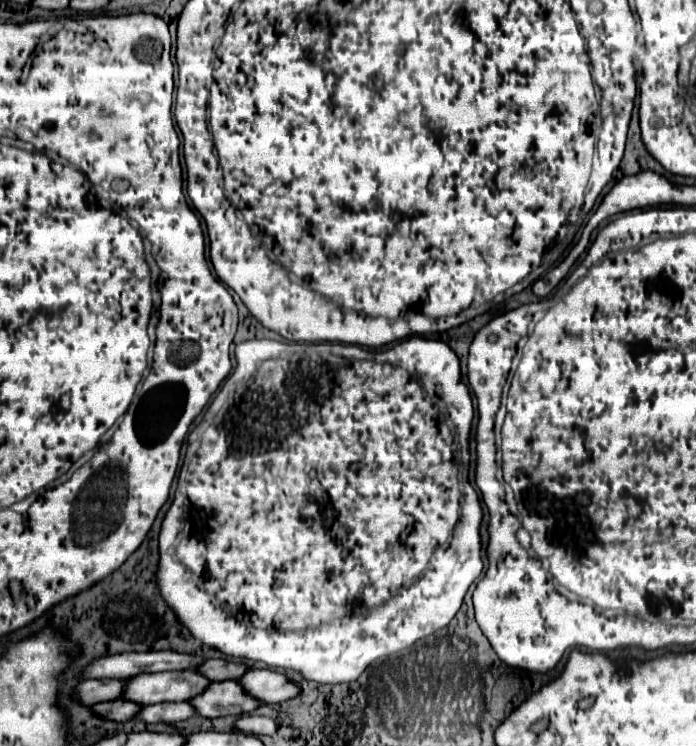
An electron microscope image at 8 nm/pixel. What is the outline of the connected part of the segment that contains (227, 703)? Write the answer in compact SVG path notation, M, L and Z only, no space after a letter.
M211 682L199 696L193 696L189 702L197 716L205 718L217 718L217 716L241 716L249 714L257 706L261 706L259 700L247 696L239 684L229 682Z

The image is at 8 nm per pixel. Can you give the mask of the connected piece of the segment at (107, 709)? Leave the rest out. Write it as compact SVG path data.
M109 700L109 702L99 702L93 706L93 712L101 716L103 720L115 720L115 722L127 722L139 712L139 704L127 702L127 700Z

